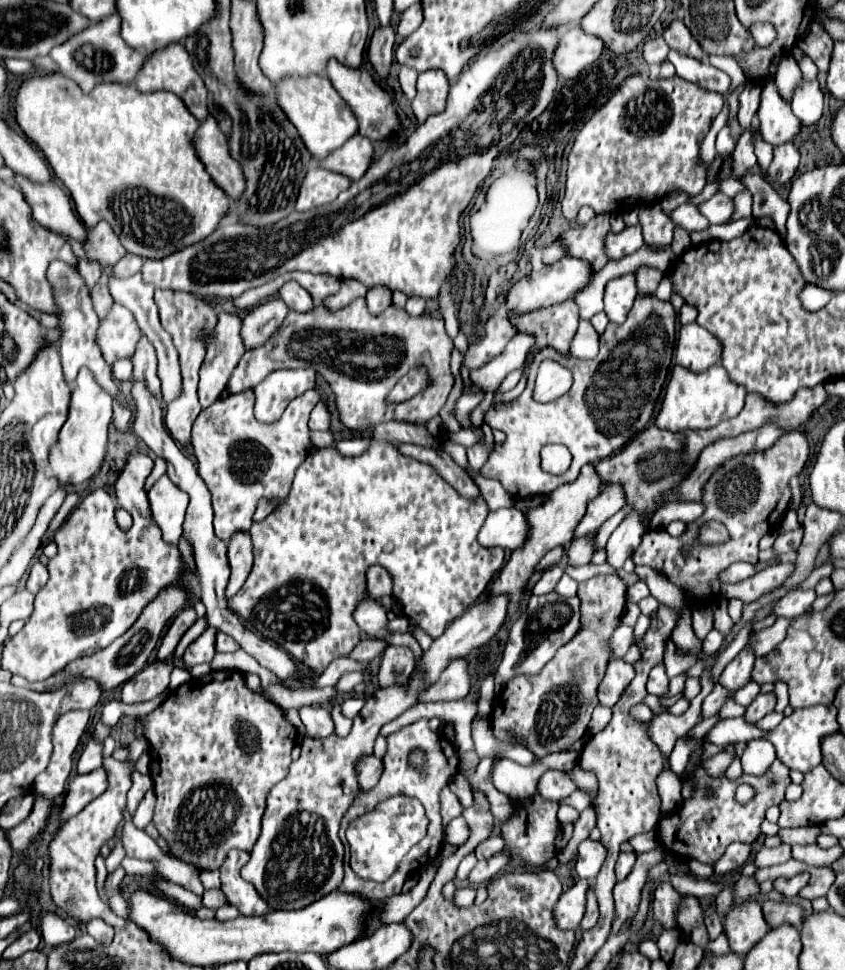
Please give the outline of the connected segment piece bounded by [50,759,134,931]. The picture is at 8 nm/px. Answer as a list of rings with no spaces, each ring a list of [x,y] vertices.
[[[106,759],[104,767],[108,769],[108,789],[92,803],[88,803],[88,807],[84,807],[78,815],[70,817],[50,843],[50,893],[60,911],[74,921],[90,921],[92,917],[100,917],[116,931],[120,931],[126,927],[126,921],[118,917],[112,909],[108,909],[108,905],[100,899],[96,891],[94,859],[100,847],[114,837],[116,829],[122,823],[126,793],[132,787],[134,767],[124,767],[124,763],[116,759]]]

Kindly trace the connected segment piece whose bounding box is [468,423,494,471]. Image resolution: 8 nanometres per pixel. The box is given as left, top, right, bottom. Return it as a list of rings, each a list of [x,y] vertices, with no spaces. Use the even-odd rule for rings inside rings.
[[[483,423],[481,429],[484,432],[484,440],[482,443],[476,443],[474,447],[468,449],[468,465],[470,465],[472,469],[476,469],[476,471],[486,463],[486,459],[488,459],[488,451],[490,451],[488,447],[494,443],[490,426],[487,423]]]

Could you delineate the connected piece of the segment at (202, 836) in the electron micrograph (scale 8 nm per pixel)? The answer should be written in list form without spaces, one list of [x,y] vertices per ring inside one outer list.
[[[210,671],[200,679],[190,679],[168,695],[168,699],[142,717],[144,737],[150,743],[150,777],[158,797],[154,827],[168,843],[174,859],[198,871],[216,871],[232,849],[250,853],[258,835],[268,791],[286,777],[290,751],[298,731],[284,717],[284,711],[250,691],[240,671]]]

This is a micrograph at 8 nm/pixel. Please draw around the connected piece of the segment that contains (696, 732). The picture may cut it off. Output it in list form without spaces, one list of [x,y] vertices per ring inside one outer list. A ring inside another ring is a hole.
[[[716,714],[712,716],[710,719],[703,719],[696,727],[691,729],[686,735],[688,737],[694,737],[694,739],[703,738],[706,733],[719,721],[719,717]]]

